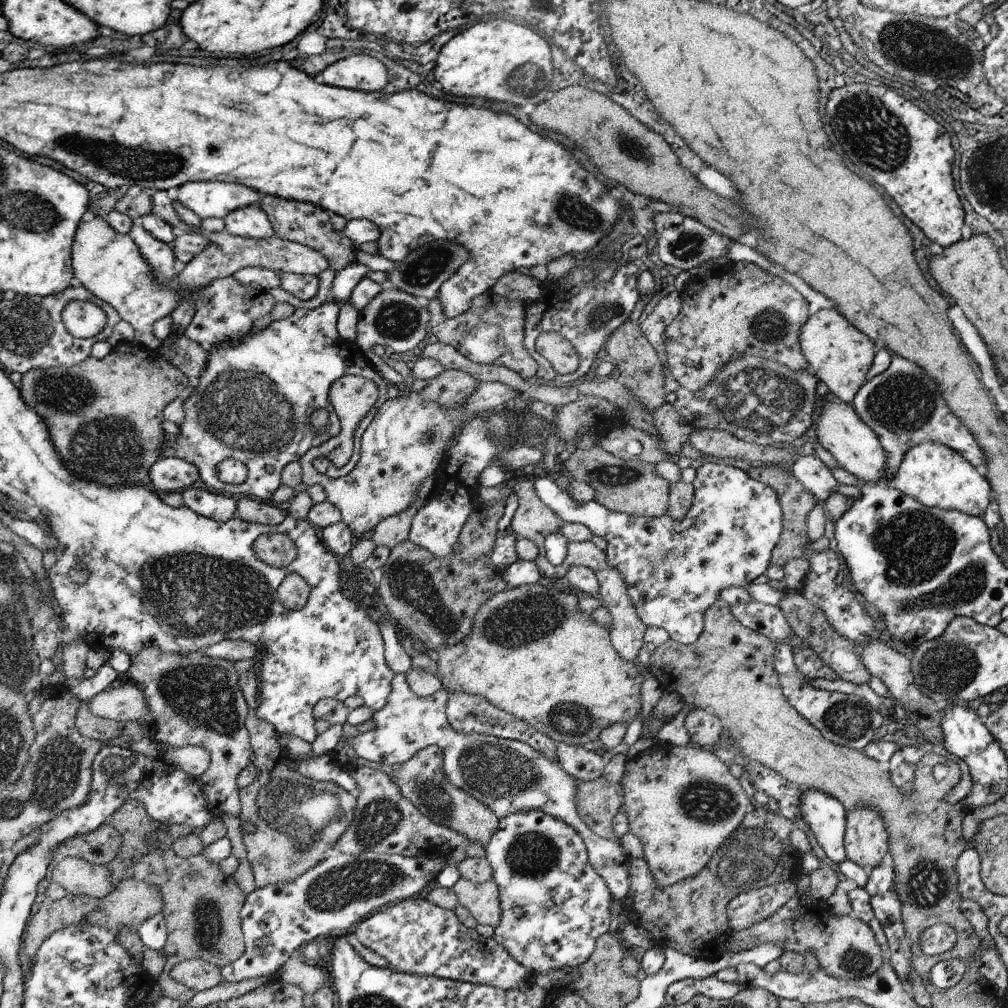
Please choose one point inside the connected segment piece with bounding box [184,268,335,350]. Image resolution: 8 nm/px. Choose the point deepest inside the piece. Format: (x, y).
(226, 309)

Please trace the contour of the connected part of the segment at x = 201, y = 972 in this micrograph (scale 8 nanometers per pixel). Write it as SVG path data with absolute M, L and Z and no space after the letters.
M203 958L188 959L174 968L172 973L176 973L176 980L184 981L196 992L211 989L222 982L220 968Z

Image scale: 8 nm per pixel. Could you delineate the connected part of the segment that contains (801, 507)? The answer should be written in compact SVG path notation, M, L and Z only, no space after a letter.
M776 463L760 467L754 464L748 473L754 480L770 485L779 496L779 503L783 510L783 529L779 541L772 551L771 564L783 567L790 559L802 557L805 548L811 543L807 533L807 516L816 504L814 495L794 476L790 467L783 468Z

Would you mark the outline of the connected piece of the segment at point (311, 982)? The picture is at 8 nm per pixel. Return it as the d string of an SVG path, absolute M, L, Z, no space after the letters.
M293 954L280 968L280 976L284 982L299 985L307 994L314 994L328 983L328 977L322 970L304 963L298 954Z

